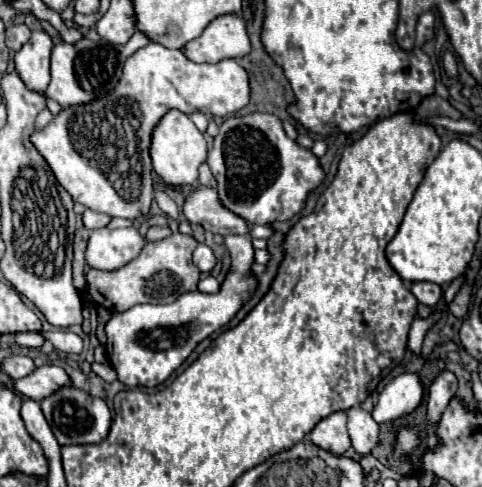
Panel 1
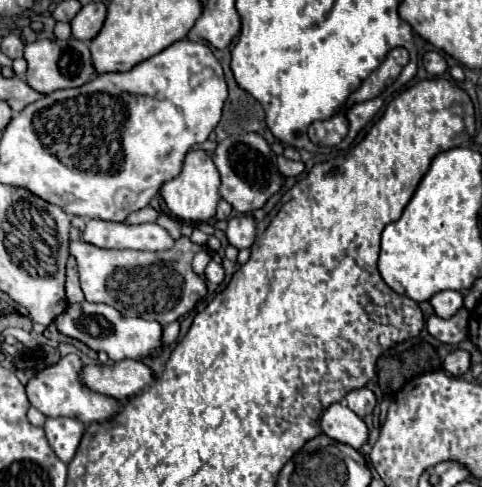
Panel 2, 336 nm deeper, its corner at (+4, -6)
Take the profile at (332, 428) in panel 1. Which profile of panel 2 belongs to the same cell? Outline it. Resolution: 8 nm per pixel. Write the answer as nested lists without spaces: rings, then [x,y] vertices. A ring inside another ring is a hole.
[[[342,402],[328,406],[322,416],[322,432],[332,440],[348,444],[356,450],[368,442],[366,422]]]

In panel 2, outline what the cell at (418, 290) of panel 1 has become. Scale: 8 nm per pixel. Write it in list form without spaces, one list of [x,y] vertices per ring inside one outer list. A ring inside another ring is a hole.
[[[444,290],[440,294],[436,294],[430,304],[434,306],[434,312],[440,318],[452,318],[462,306],[464,306],[464,294],[456,292],[456,290]]]

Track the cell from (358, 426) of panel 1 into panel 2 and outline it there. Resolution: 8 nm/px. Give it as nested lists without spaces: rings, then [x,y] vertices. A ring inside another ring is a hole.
[[[358,388],[358,390],[352,390],[348,396],[346,396],[346,402],[348,406],[360,416],[364,418],[366,414],[372,414],[374,406],[376,406],[376,394],[370,390],[370,388]]]

